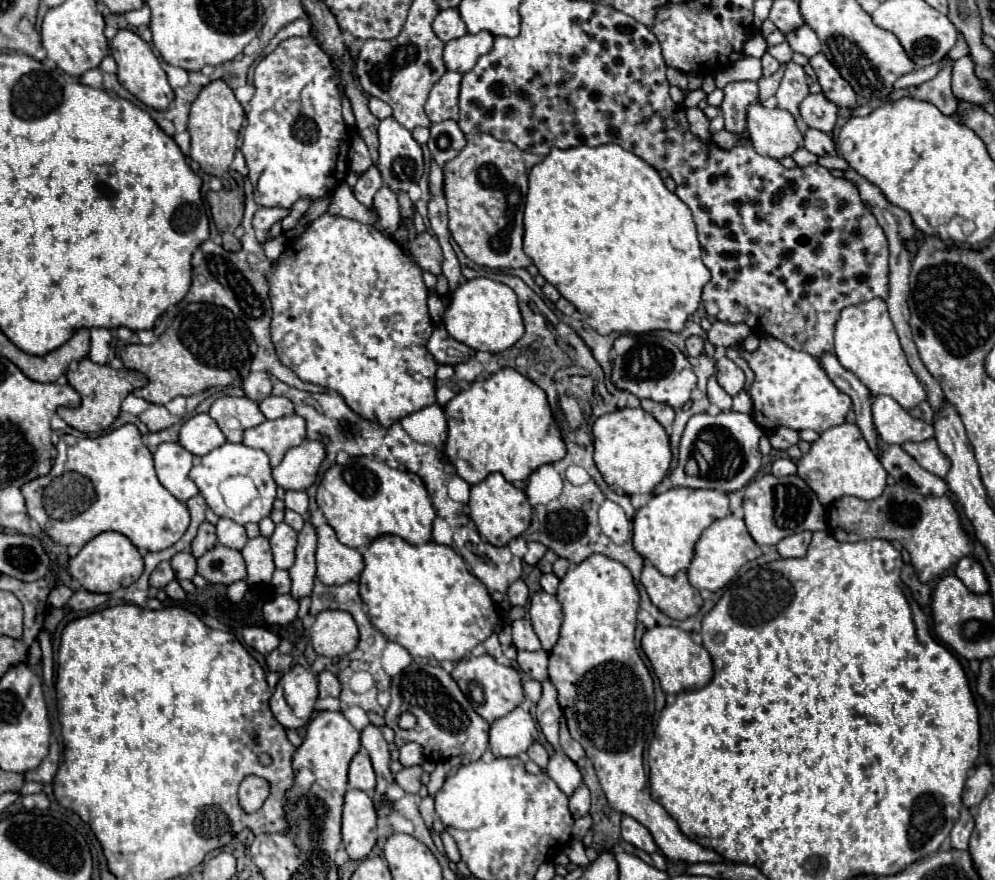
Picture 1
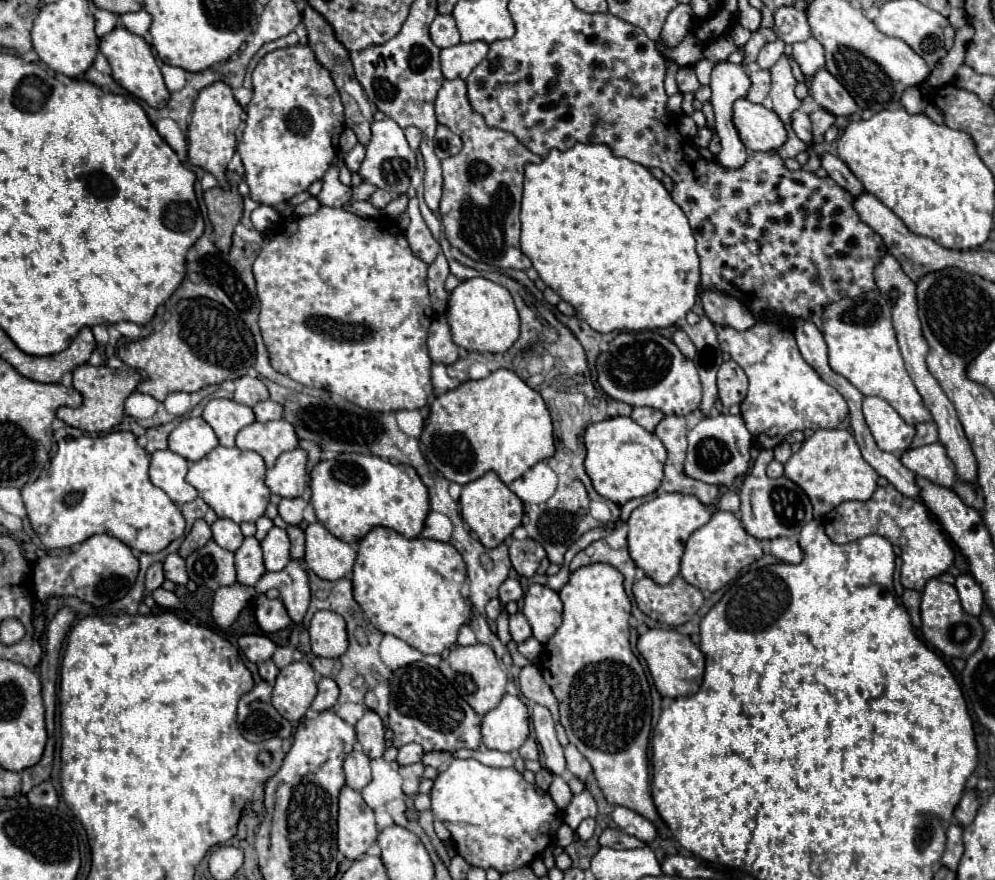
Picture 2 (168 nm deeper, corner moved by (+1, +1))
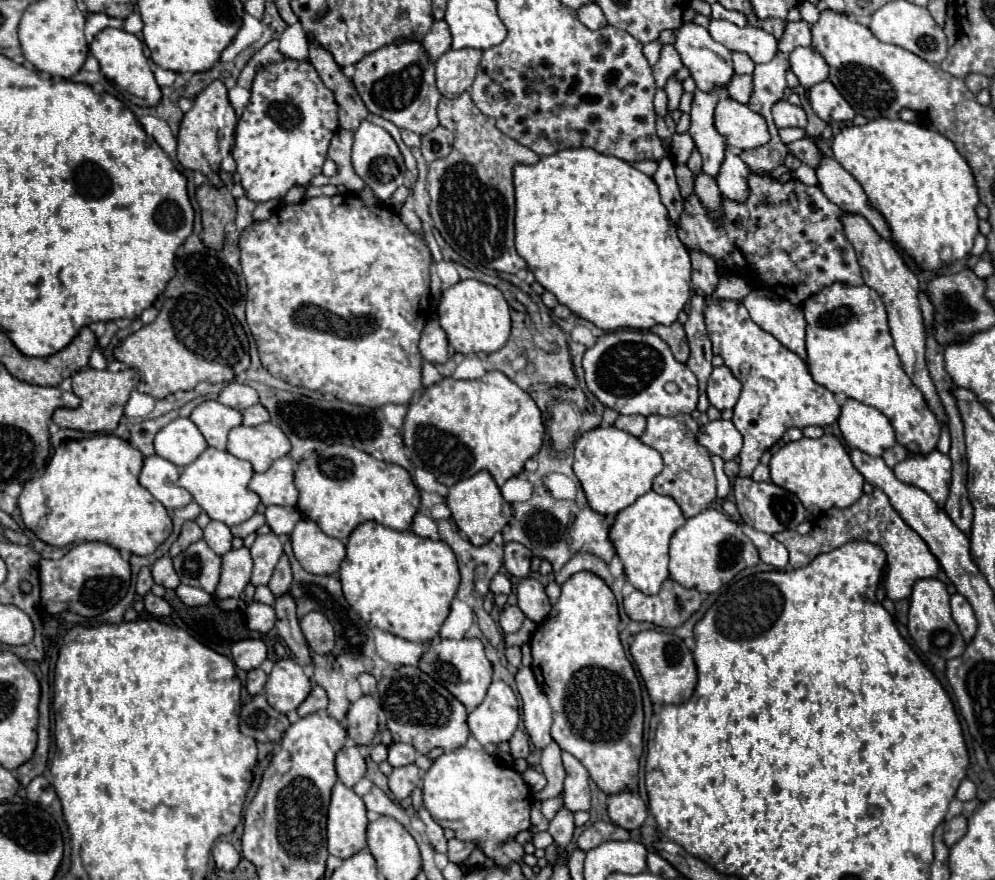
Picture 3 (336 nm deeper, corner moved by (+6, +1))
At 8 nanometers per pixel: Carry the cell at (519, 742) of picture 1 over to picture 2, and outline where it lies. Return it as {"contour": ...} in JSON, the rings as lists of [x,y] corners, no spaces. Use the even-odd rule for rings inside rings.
{"contour":[[[505,695],[501,703],[483,717],[483,743],[497,751],[517,751],[529,737],[529,711],[519,697]]]}

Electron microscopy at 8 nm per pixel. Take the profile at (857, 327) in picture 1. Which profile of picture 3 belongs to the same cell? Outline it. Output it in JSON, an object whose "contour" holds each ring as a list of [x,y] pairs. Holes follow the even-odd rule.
{"contour":[[[832,283],[810,295],[802,309],[806,317],[806,365],[812,379],[832,393],[844,393],[882,411],[894,427],[896,443],[906,447],[910,455],[934,451],[940,439],[940,421],[900,363],[880,295],[868,285]]]}

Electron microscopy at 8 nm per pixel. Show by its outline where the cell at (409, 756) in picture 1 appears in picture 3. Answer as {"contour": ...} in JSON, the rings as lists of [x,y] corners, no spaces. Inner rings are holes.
{"contour":[[[392,743],[388,747],[388,763],[392,767],[404,767],[404,765],[410,765],[414,763],[416,759],[416,749],[412,745],[406,745],[406,743]]]}

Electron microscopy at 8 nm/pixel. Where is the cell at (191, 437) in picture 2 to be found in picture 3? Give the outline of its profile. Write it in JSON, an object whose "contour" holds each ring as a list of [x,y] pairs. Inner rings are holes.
{"contour":[[[190,419],[170,421],[154,437],[156,455],[168,459],[178,467],[190,465],[206,447],[208,445],[200,429],[196,429],[196,425],[192,425]]]}

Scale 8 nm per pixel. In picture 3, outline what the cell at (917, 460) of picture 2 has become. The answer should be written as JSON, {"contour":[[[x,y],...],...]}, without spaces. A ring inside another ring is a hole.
{"contour":[[[940,451],[928,455],[914,455],[894,467],[894,475],[908,485],[914,485],[926,491],[938,507],[944,507],[944,501],[950,491],[950,471],[952,461]]]}

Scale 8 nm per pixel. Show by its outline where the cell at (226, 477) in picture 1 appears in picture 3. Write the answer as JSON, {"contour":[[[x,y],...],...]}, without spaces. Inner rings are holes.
{"contour":[[[208,447],[194,463],[186,465],[182,469],[182,475],[178,479],[178,485],[190,491],[194,501],[202,507],[202,511],[216,521],[226,523],[228,527],[238,525],[246,519],[250,519],[256,513],[256,507],[260,503],[260,497],[248,489],[248,481],[252,479],[254,471],[248,461],[242,461],[228,451],[218,451]]]}

